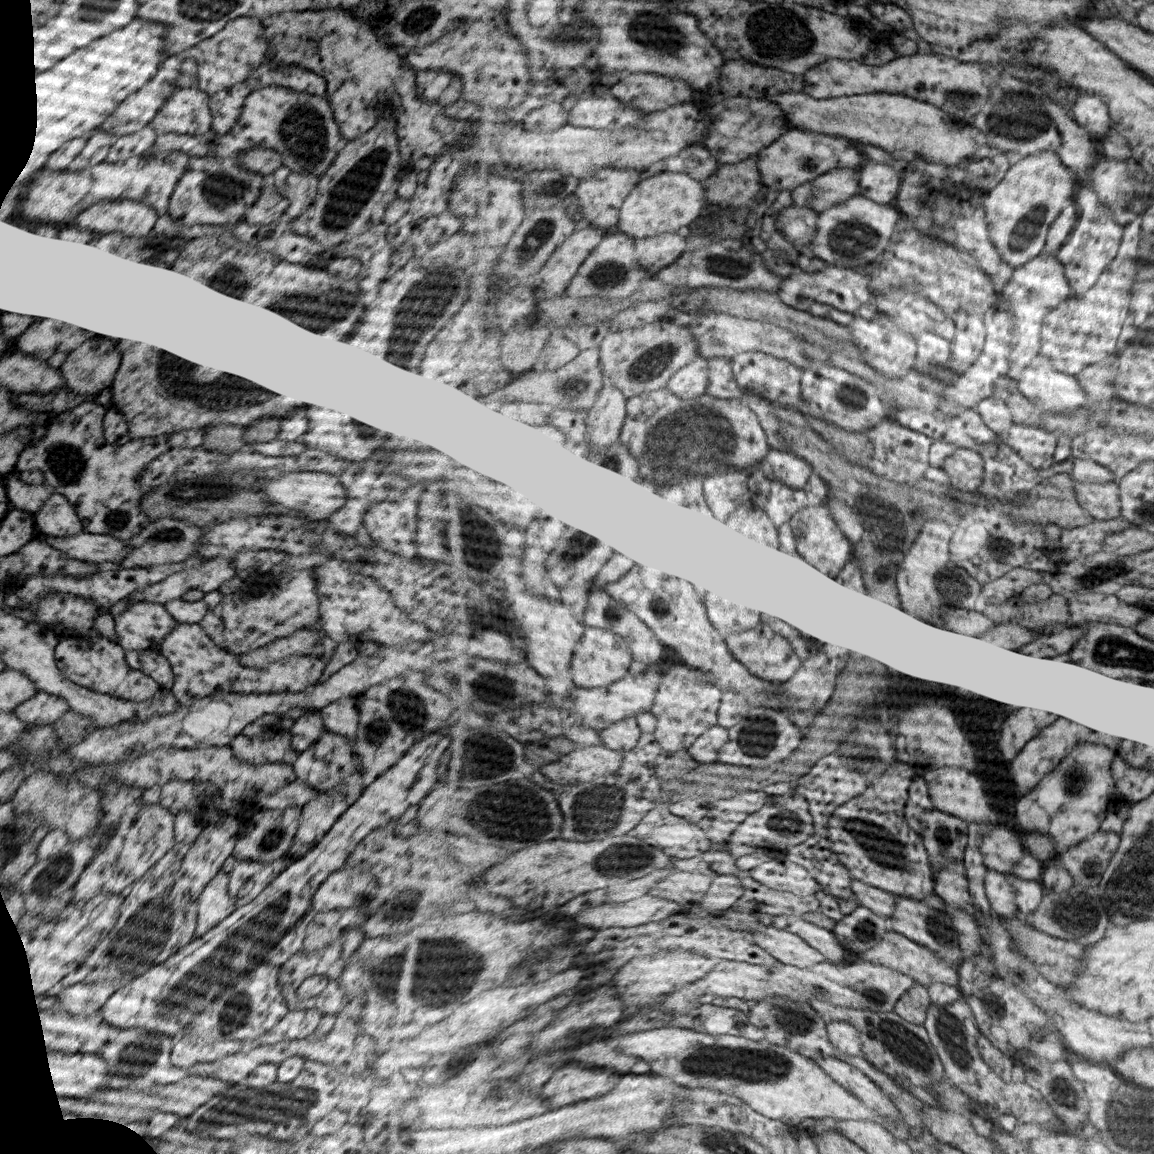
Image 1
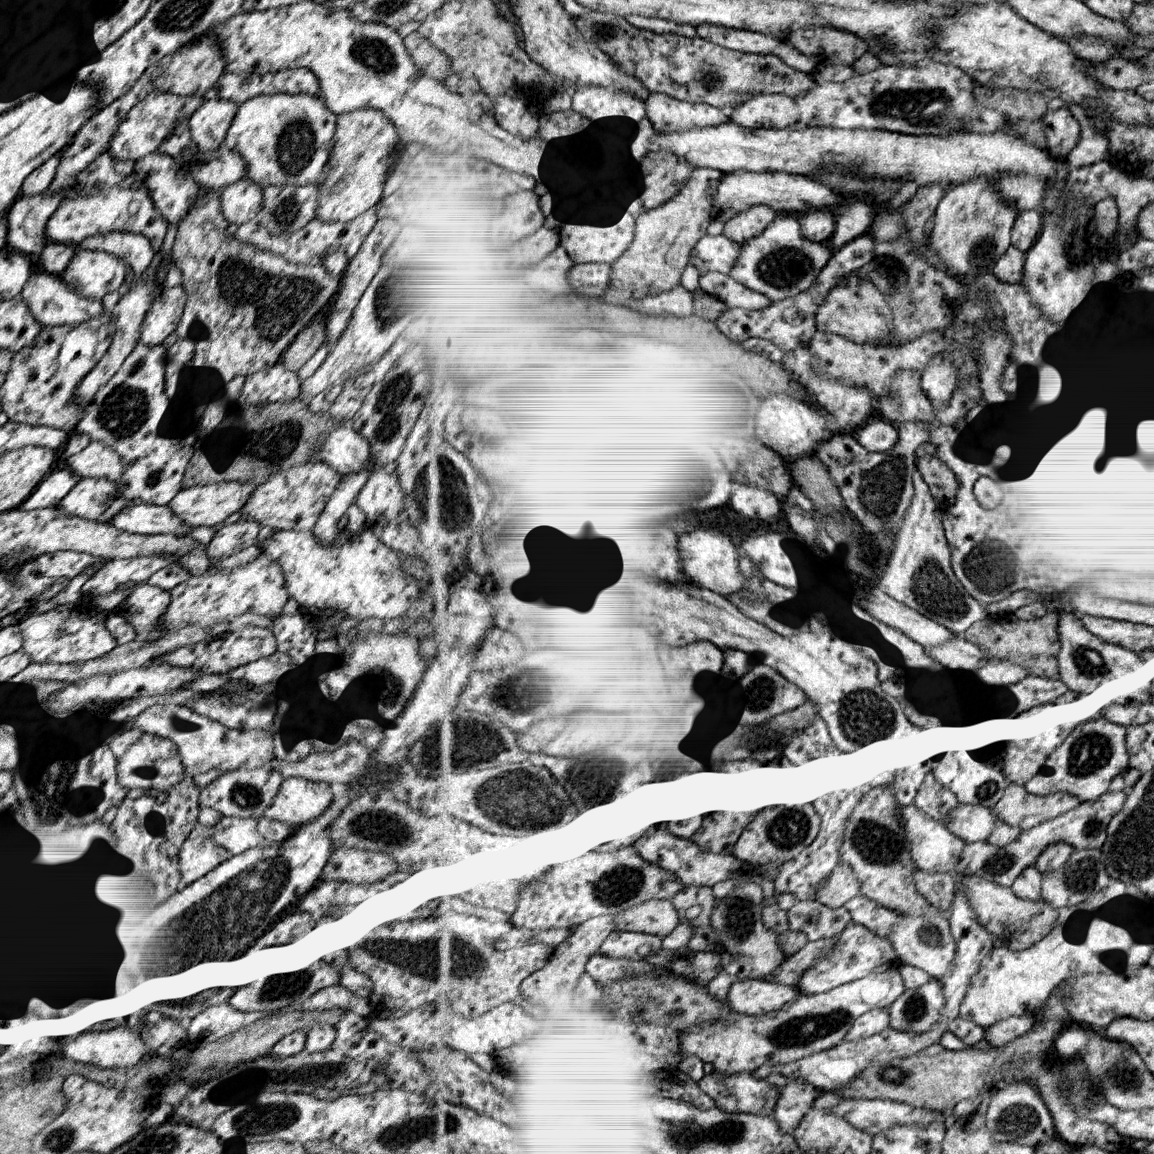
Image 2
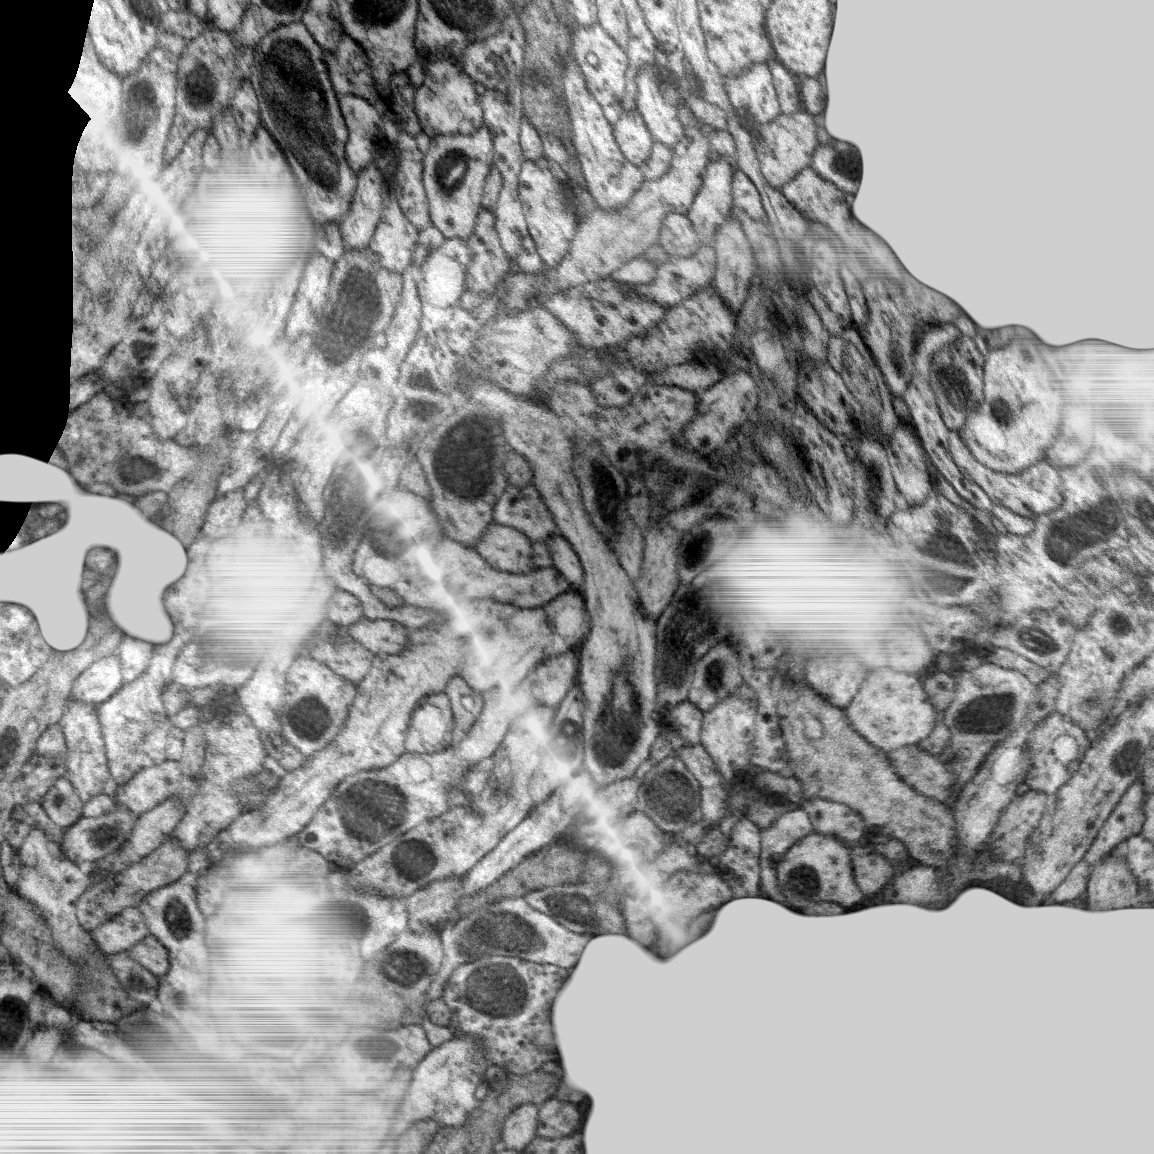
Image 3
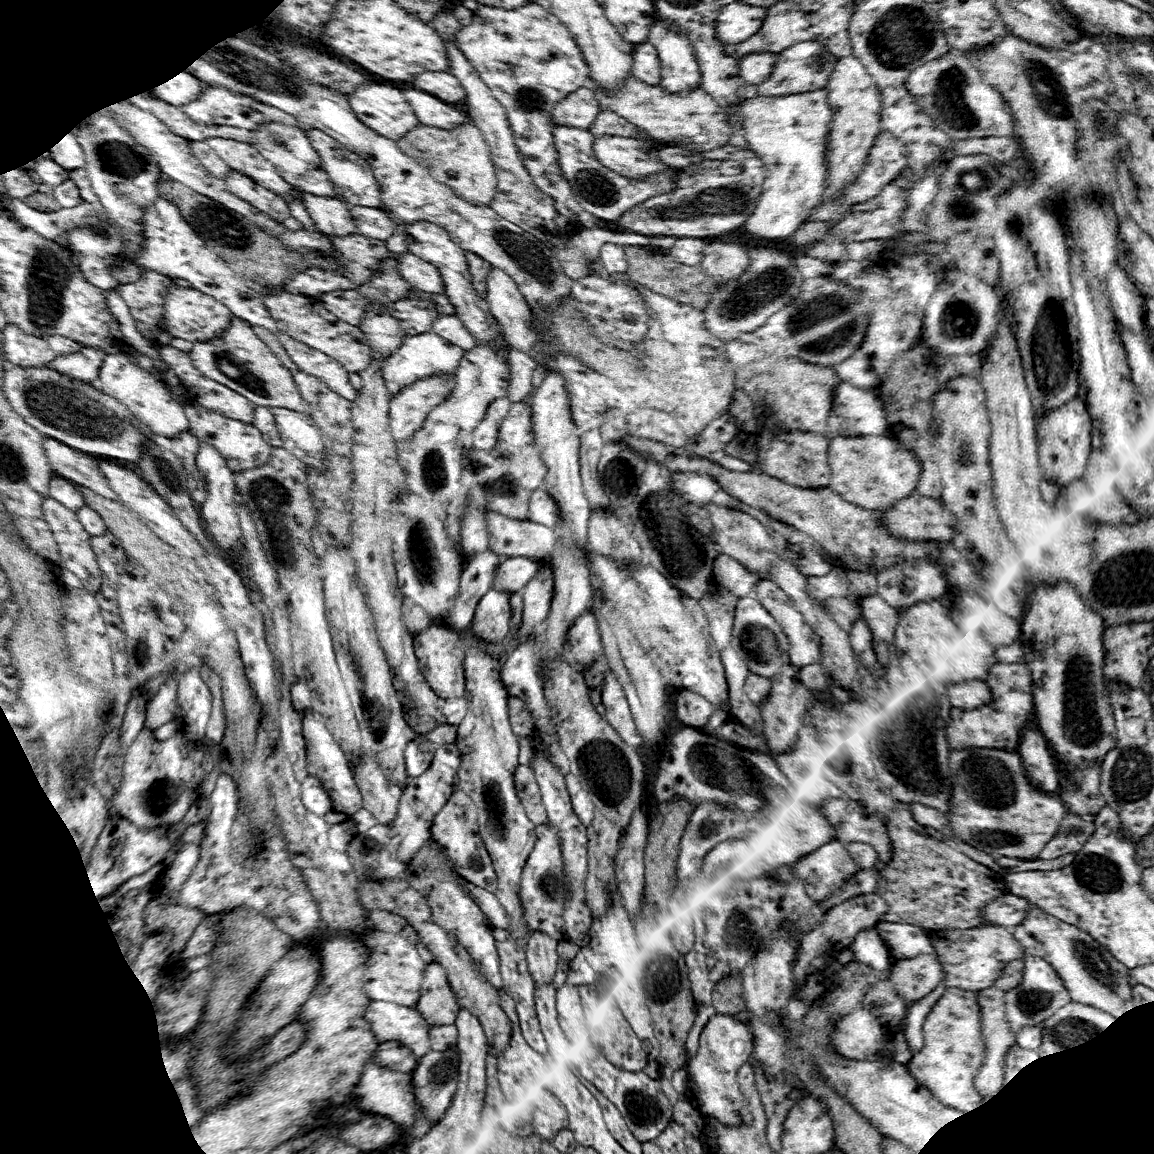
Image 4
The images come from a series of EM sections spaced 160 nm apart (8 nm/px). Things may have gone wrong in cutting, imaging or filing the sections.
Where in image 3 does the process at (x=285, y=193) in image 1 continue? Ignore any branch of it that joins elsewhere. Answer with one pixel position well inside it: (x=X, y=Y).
(x=957, y=378)

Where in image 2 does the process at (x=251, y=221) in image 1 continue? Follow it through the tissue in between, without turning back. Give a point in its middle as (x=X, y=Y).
(x=240, y=202)

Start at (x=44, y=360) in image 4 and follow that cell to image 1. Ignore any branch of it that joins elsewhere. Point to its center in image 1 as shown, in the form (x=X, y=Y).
(x=81, y=998)

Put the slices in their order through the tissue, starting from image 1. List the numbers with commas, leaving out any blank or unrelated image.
1, 2, 3, 4

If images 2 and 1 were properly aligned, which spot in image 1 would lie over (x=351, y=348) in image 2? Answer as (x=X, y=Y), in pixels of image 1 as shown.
(x=328, y=416)

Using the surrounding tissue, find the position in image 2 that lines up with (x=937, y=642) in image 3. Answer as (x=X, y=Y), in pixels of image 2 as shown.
(x=529, y=209)

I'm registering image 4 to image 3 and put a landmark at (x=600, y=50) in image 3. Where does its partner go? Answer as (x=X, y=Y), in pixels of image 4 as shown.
(x=240, y=175)

